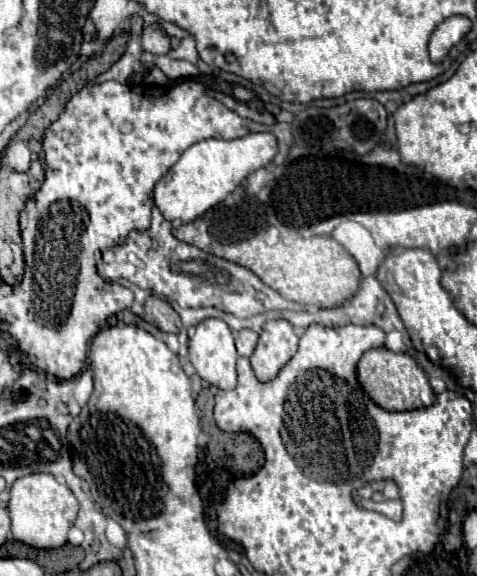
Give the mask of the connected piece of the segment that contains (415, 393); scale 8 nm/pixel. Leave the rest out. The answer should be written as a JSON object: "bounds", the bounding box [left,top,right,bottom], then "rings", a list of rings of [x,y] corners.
{"bounds":[357,347,435,411],"rings":[[[377,347],[367,351],[357,363],[357,381],[363,391],[373,399],[375,405],[387,411],[409,411],[429,407],[435,401],[435,393],[427,381],[423,369],[413,361],[413,357],[405,353],[393,353],[385,347]]]}

